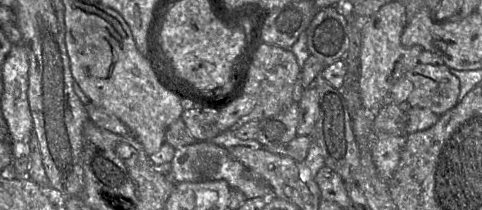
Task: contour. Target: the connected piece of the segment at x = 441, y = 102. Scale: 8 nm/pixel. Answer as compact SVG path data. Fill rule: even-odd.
M418 63L405 76L414 85L407 100L411 107L429 109L441 116L457 105L460 80L445 64Z

